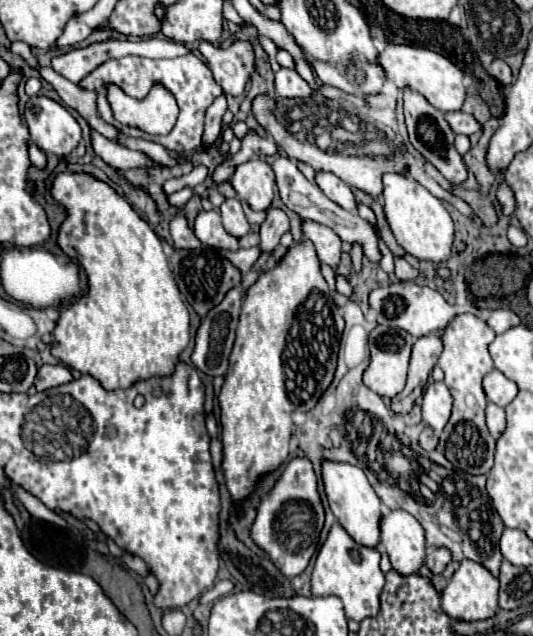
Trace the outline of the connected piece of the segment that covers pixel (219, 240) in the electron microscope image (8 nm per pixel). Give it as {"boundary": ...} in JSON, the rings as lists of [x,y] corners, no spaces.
{"boundary":[[[200,211],[194,221],[194,233],[202,243],[214,249],[226,249],[226,251],[240,249],[238,239],[222,227],[218,211]]]}

